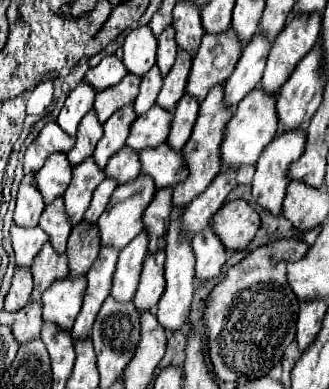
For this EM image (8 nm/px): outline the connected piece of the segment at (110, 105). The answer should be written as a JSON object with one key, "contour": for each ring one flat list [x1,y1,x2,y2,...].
{"contour":[[128,73,118,85,98,91,96,101,94,101,94,111,100,123,104,123,120,107,130,105,138,95,138,85,140,85,140,77,136,77,134,73]]}

